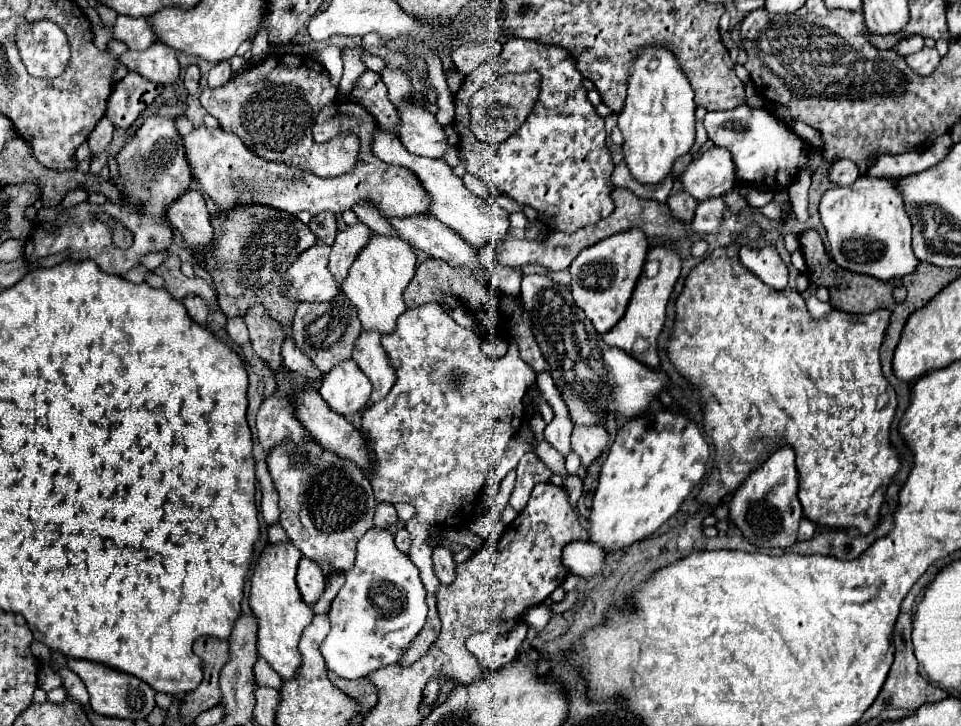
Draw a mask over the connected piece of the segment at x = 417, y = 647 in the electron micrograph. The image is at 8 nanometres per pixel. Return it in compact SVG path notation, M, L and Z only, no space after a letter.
M427 596L427 606L429 606L429 616L427 616L427 624L423 626L421 634L413 640L413 646L409 646L409 650L405 652L405 658L401 658L401 666L411 666L413 662L417 662L417 658L423 658L429 648L435 644L435 640L439 638L439 630L441 630L441 622L437 616L437 600L435 596Z

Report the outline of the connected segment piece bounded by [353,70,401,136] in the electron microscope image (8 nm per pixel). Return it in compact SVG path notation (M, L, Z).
M367 70L357 82L355 82L355 90L353 90L353 100L361 106L365 106L375 120L379 122L379 126L389 132L399 136L399 114L397 108L389 102L387 96L387 86L383 84L381 76L377 72Z

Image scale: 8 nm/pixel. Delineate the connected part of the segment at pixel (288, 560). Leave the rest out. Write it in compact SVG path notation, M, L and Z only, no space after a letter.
M269 544L261 558L257 560L257 566L251 576L251 596L249 606L257 618L257 650L259 656L267 660L267 664L281 676L283 682L289 682L297 676L297 670L301 668L301 652L297 648L299 638L303 630L313 620L313 610L307 606L299 594L295 574L297 574L297 562L301 558L301 552L291 544Z

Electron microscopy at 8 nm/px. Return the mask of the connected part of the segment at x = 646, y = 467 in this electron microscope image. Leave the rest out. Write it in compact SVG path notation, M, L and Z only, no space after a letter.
M659 410L655 414L649 414L647 418L635 418L623 424L617 432L615 442L609 448L607 460L601 468L597 492L593 494L593 508L589 516L589 540L599 544L609 554L653 534L681 508L683 500L691 496L693 490L705 480L709 454L711 450L701 430L693 420L683 414Z

